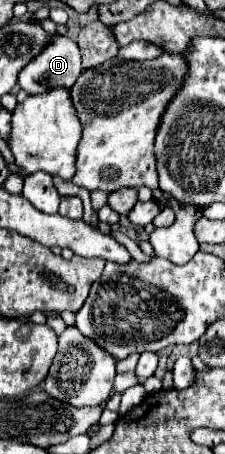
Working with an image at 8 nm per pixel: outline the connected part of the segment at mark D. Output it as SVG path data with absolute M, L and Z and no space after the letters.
M55 35L51 37L51 43L47 43L47 47L23 67L19 73L19 85L29 95L57 87L71 89L81 71L77 43L65 35Z

